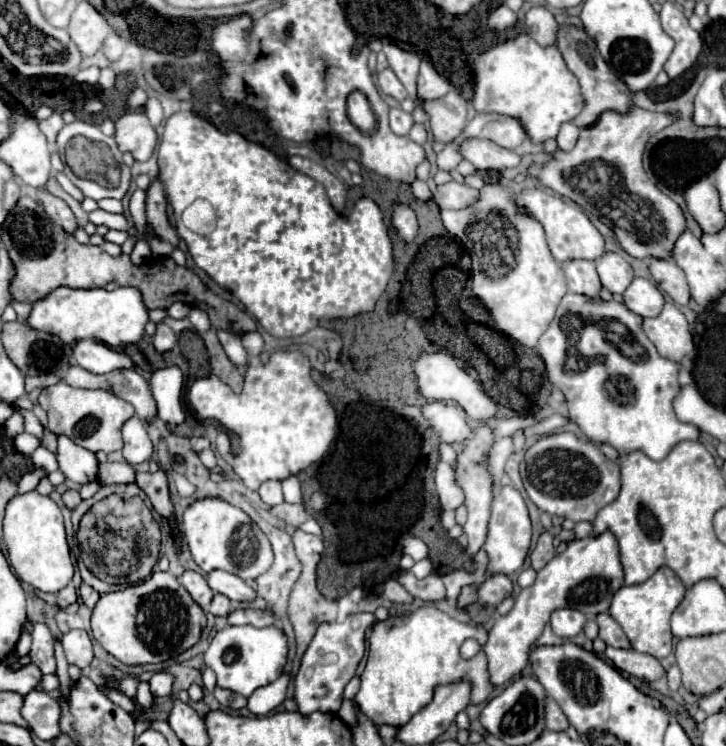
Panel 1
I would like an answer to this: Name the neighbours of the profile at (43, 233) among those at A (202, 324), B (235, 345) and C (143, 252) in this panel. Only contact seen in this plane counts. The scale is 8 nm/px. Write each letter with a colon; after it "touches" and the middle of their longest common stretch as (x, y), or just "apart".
A: touches (206, 314)
B: touches (221, 344)
C: touches (138, 264)

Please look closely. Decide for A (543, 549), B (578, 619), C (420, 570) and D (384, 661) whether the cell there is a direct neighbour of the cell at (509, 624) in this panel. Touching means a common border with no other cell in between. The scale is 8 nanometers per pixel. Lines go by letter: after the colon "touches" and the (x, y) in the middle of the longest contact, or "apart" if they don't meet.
A: touches (547, 562)
B: touches (569, 608)
C: apart
D: touches (487, 670)

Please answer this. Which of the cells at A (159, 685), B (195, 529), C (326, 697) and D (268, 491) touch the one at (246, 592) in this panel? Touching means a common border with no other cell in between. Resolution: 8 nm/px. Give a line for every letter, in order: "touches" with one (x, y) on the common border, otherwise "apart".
A: apart
B: touches (232, 574)
C: apart
D: apart

